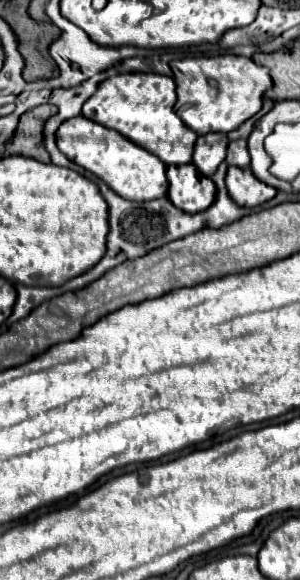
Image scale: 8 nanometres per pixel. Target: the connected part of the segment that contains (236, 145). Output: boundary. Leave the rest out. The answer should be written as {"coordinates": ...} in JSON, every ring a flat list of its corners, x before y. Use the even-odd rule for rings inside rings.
{"coordinates":[[238,139,238,141,232,141,232,143,230,143,226,163,228,163,228,165,236,165,236,167,248,167,248,165,250,165,248,143,246,143,244,139]]}

